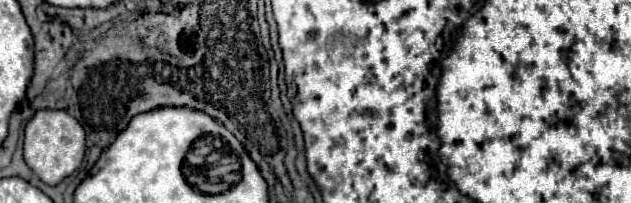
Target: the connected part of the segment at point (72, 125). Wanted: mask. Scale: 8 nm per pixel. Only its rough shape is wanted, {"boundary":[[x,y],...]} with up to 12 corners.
{"boundary":[[64,109],[26,123],[24,159],[46,183],[72,175],[84,129]]}

